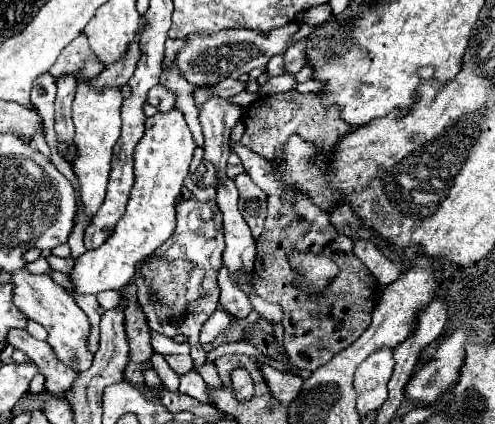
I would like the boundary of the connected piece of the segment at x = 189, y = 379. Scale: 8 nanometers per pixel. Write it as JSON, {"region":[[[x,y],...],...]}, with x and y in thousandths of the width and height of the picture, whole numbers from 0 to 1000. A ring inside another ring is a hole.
{"region":[[[392,873],[362,889],[362,922],[374,932],[386,932],[410,950],[422,950],[422,932],[418,932],[418,908],[410,903],[408,889]]]}

